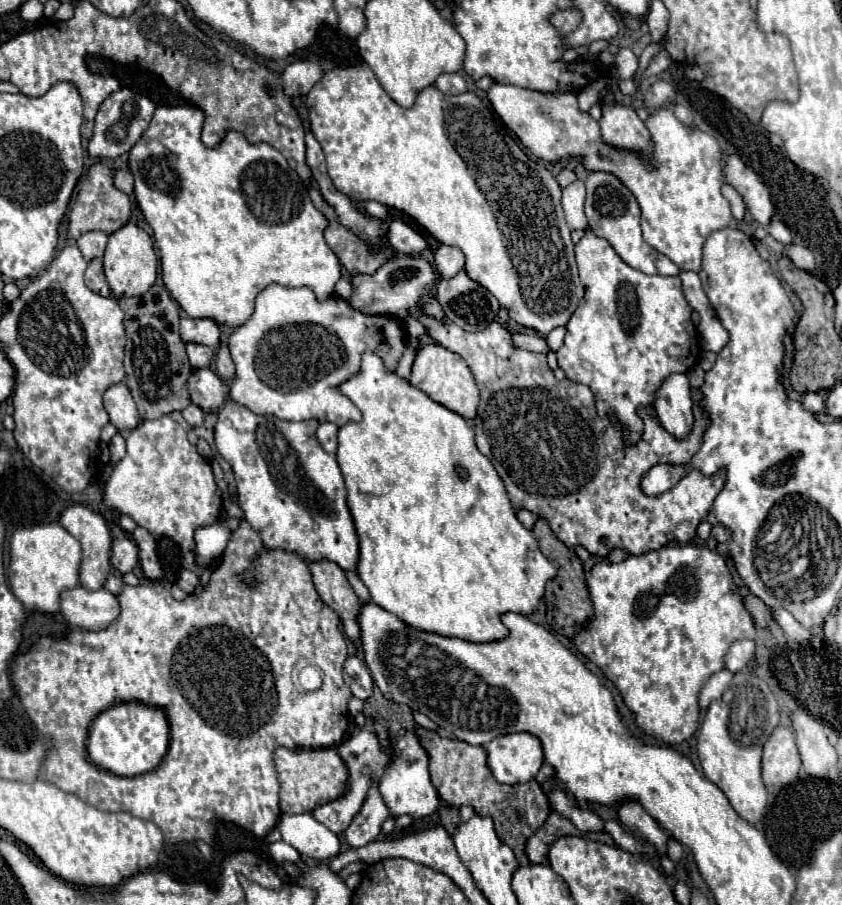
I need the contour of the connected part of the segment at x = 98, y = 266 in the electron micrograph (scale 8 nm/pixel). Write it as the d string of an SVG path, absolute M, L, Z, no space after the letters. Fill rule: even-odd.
M92 259L88 263L88 269L86 269L86 285L102 295L102 297L110 297L110 289L108 289L108 283L104 279L104 271L102 271L102 259Z

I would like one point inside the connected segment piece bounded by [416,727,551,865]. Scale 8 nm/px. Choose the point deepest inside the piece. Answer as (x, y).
(459, 772)

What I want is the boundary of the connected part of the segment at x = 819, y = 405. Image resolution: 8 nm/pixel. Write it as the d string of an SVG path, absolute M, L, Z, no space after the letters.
M806 393L802 405L810 411L810 413L822 413L824 411L824 399L820 393Z

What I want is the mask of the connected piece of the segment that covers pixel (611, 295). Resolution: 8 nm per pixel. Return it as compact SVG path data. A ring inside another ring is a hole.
M586 229L586 235L576 245L576 263L584 285L584 297L566 325L564 345L556 353L558 365L570 381L592 389L598 415L614 415L628 431L624 439L626 445L636 445L644 431L644 421L638 415L638 409L654 407L652 401L656 399L656 389L660 389L664 377L672 373L686 373L700 361L700 339L690 321L692 307L686 303L680 277L644 275L642 271L632 269L614 253L608 241L596 237L590 229Z

